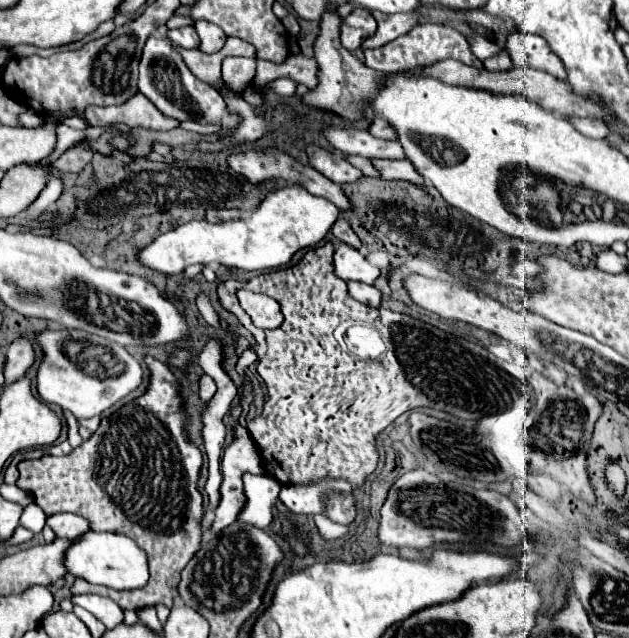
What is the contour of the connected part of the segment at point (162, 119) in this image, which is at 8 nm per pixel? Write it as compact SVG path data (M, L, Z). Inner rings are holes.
M137 93L135 97L131 97L127 103L119 105L119 107L87 107L83 113L75 111L75 113L53 113L51 117L55 121L65 121L69 117L85 117L93 127L101 127L107 123L125 123L129 127L145 127L145 129L173 129L179 125L179 121L173 121L171 117L165 117L163 113L159 113L159 109L155 109L155 105L151 105L151 101L147 97L143 97L143 93Z

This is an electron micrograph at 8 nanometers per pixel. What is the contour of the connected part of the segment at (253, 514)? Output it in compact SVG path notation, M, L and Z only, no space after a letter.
M243 475L247 505L239 517L241 523L251 523L257 527L267 527L271 523L271 511L279 499L281 485L279 481L267 477L267 475Z

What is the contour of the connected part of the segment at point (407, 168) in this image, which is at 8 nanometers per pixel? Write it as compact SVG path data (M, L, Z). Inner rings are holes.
M377 159L373 165L381 171L383 179L395 179L395 181L411 181L415 185L425 185L423 177L415 171L411 161L401 159L401 161L389 161L389 159Z

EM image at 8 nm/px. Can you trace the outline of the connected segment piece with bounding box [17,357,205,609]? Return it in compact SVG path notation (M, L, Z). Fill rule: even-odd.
M145 357L145 363L151 369L151 385L145 395L137 397L131 405L123 405L111 417L105 417L99 429L91 435L91 439L85 441L81 447L73 449L71 455L67 457L43 455L39 459L21 461L19 463L21 477L17 481L21 489L33 493L35 503L47 513L47 517L61 511L77 513L77 507L79 507L77 515L89 519L93 531L123 533L129 539L135 539L135 543L147 553L151 577L149 577L149 583L141 589L117 591L117 589L97 587L97 585L81 583L81 581L75 581L71 587L73 595L97 593L97 595L111 597L121 609L143 609L143 607L155 607L159 603L171 607L175 597L179 595L177 593L177 585L181 581L179 573L189 563L193 553L199 551L201 539L203 539L201 521L203 521L205 511L201 503L201 493L197 489L203 455L185 431L185 425L189 423L189 415L183 411L183 397L179 393L179 381L165 363L153 357Z

